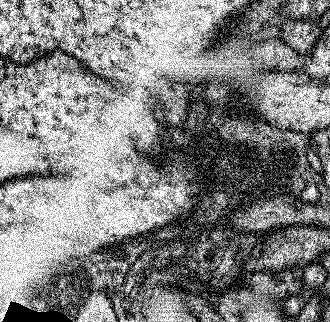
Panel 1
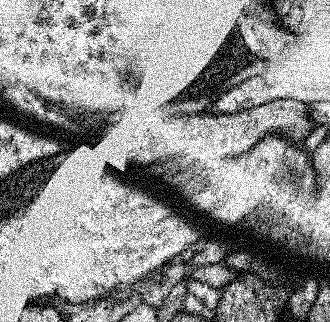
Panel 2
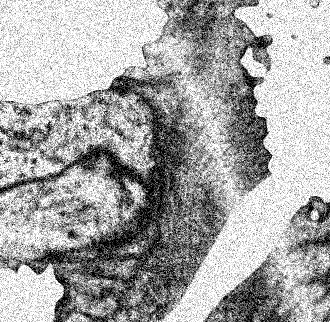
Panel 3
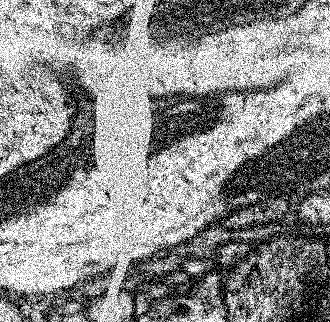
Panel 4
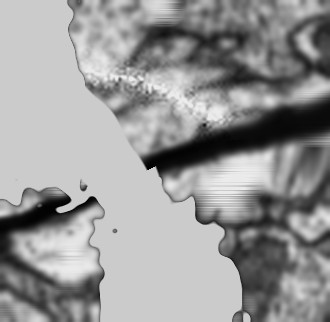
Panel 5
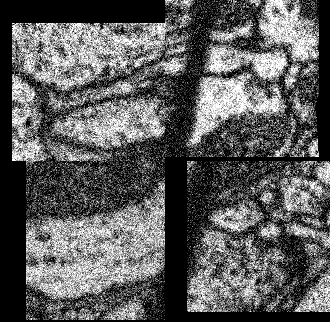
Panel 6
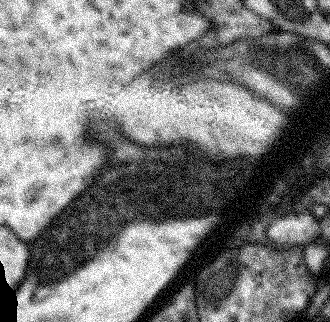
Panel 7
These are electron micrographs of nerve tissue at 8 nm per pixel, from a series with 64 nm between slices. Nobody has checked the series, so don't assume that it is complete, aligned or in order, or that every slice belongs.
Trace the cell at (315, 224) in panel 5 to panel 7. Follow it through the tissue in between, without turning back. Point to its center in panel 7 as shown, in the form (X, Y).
(298, 229)

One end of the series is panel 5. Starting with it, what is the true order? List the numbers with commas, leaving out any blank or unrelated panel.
5, 6, 7, 4, 2, 1, 3

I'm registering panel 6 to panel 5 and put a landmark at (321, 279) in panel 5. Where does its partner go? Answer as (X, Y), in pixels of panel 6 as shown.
(242, 283)

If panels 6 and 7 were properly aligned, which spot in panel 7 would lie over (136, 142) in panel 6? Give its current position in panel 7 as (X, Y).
(164, 151)

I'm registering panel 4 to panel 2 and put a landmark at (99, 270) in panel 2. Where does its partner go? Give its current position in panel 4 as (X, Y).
(67, 257)

